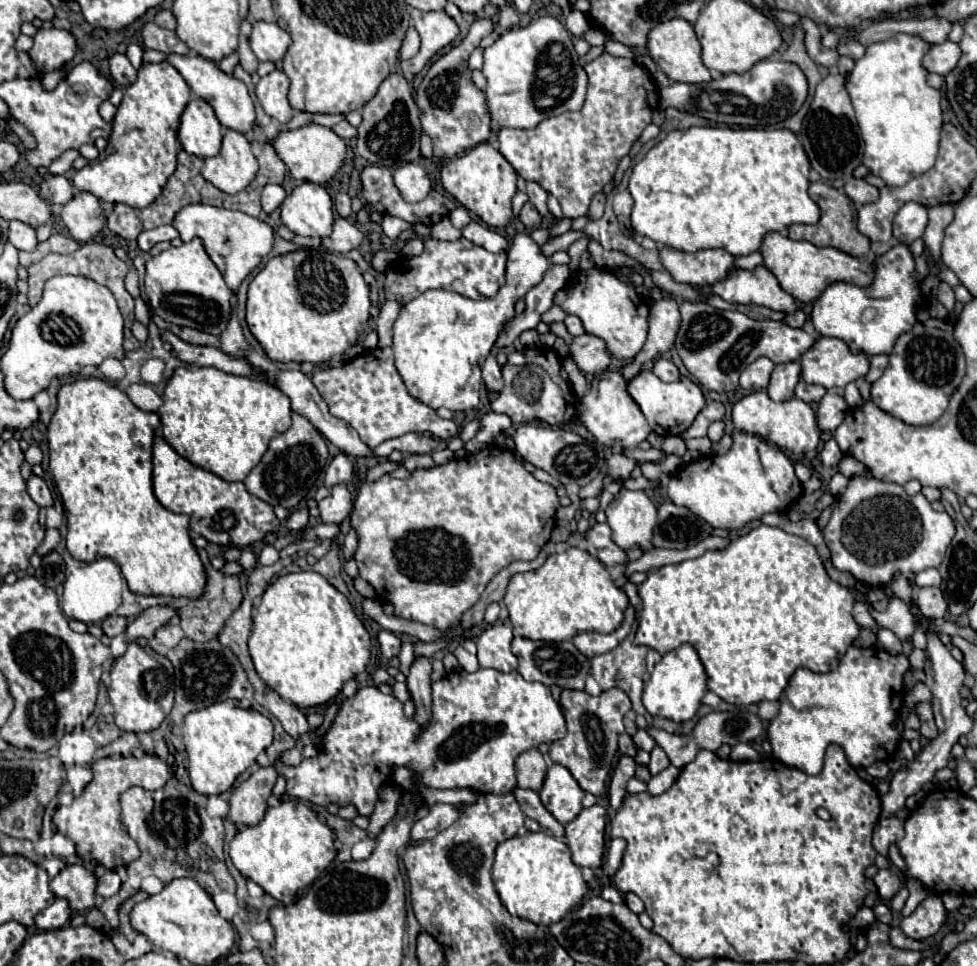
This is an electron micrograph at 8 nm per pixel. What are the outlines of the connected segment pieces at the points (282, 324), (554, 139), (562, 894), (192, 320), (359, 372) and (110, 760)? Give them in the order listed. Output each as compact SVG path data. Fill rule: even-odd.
M300 249L280 257L272 257L266 267L252 279L248 287L246 323L252 335L260 341L266 355L274 361L288 363L328 363L332 357L342 355L358 343L362 327L370 319L370 291L358 265L342 255L328 251Z
M604 53L598 59L590 61L584 69L588 73L590 83L584 107L580 111L568 111L558 117L544 119L534 129L500 129L498 133L500 153L516 169L516 173L524 179L540 183L548 193L552 193L560 201L564 217L570 219L588 213L592 197L612 181L620 159L630 153L634 141L642 135L646 125L652 123L652 111L658 107L658 87L648 75L648 71L644 71L636 61Z
M544 831L526 833L522 839L512 837L500 843L496 849L492 879L502 903L512 915L546 927L564 919L588 891L580 867L574 865L570 857L570 849Z
M192 239L190 243L184 243L180 247L170 247L158 257L146 261L144 283L148 303L162 319L180 327L192 327L212 335L220 335L226 329L228 317L232 315L232 291L226 287L224 277L206 255L200 239Z
M390 347L368 349L362 355L354 357L354 361L344 363L342 367L320 369L312 375L312 383L320 391L322 399L328 403L330 415L348 421L348 425L358 431L360 439L366 445L378 447L382 441L400 437L408 431L430 431L442 441L458 435L458 427L454 421L440 419L432 407L418 403L414 397L410 397L410 393L404 389L404 383L400 381L400 375L396 373Z
M112 755L112 757L104 757L104 759L98 759L96 763L92 763L92 771L94 771L94 779L86 785L82 795L76 797L72 805L58 807L52 821L58 829L58 833L62 833L74 841L79 855L90 853L106 869L126 867L128 863L132 863L134 859L140 857L140 849L120 821L120 801L118 799L132 785L148 787L152 791L162 789L166 785L166 781L170 779L168 765L162 759L158 759L156 755L144 755L142 759Z

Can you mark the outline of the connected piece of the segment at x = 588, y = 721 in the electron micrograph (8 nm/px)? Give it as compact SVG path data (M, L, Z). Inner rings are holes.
M618 687L602 691L598 697L588 695L586 691L564 689L560 697L560 707L568 725L568 735L564 739L554 741L550 745L548 755L554 763L568 767L568 771L576 777L584 791L600 795L606 789L606 779L612 769L614 755L618 751L618 735L620 731L624 731L622 719L632 709L630 699Z

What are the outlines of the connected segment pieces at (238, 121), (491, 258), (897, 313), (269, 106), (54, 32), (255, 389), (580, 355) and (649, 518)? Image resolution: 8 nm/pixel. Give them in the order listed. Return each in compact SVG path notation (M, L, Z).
M168 53L166 61L178 69L178 73L184 77L184 81L188 83L188 87L192 89L192 93L196 93L200 99L204 99L206 103L212 105L218 121L224 127L240 131L240 133L246 133L254 125L254 121L256 121L254 103L252 103L252 99L248 95L246 85L242 81L238 81L234 75L226 75L224 71L218 69L216 63L206 61L200 55L196 55L196 53L186 53L186 55Z
M426 239L424 241L424 253L412 259L406 259L386 271L386 291L394 295L400 305L412 301L426 289L448 289L454 293L462 293L468 299L484 299L494 297L504 285L504 273L506 273L506 253L490 253L468 239L460 241L436 241Z
M894 245L888 253L876 259L876 279L872 287L856 287L850 283L832 283L816 299L812 309L812 323L818 335L836 337L848 343L852 351L864 351L866 355L890 353L896 339L908 333L916 323L916 303L924 301L920 287L916 285L916 269L908 245Z
M272 71L270 75L262 77L256 85L256 97L262 105L262 109L278 119L282 125L288 123L294 115L294 109L290 107L288 103L288 85L290 85L290 79L286 77L284 71Z
M38 29L34 35L34 45L28 51L36 71L38 79L44 77L48 71L62 69L68 61L72 61L76 53L76 41L74 35L64 29Z
M180 367L164 389L164 405L158 409L164 439L190 463L222 477L224 481L244 481L254 465L268 451L268 443L290 427L290 401L276 387L240 375L224 373L216 367Z
M562 321L554 323L552 327L554 327L554 333L570 345L570 355L578 363L580 371L584 371L584 373L602 373L602 371L608 369L608 365L612 361L612 355L608 353L604 339L600 339L596 335L588 335L588 333L584 333L580 337L572 337L564 329Z
M620 489L606 509L612 539L630 549L640 545L644 551L652 549L652 529L656 525L656 507L644 491Z

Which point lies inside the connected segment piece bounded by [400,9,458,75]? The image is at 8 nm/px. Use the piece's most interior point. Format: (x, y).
(437, 30)

